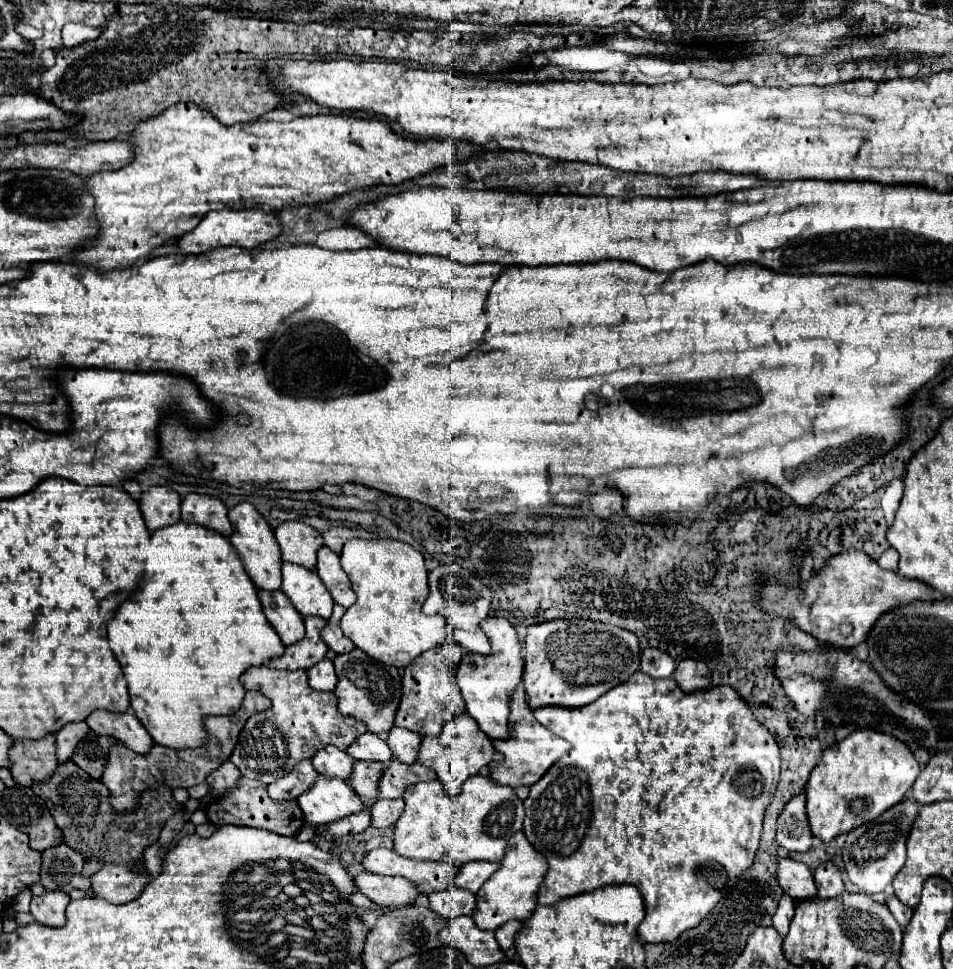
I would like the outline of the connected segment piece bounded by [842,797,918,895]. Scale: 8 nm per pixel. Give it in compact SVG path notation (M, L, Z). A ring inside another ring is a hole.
M906 797L888 811L884 811L880 817L876 817L872 823L864 823L848 833L846 845L842 849L842 859L846 865L848 879L860 891L864 891L866 895L882 893L892 883L892 879L906 861L906 839L910 835L916 817L918 817L918 801Z

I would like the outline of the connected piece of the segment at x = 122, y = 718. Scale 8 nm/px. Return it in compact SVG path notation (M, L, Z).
M96 709L88 715L86 723L94 733L110 735L136 753L148 753L154 743L134 713L112 713L106 709Z

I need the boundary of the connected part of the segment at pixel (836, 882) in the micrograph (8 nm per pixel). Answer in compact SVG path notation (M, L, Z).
M826 861L814 869L814 881L818 887L818 895L822 899L840 897L844 893L844 883L840 877L840 867L834 861Z

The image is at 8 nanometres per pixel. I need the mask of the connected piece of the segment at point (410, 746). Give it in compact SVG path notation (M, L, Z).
M400 727L390 729L388 739L386 739L394 757L400 759L402 763L414 763L416 761L418 751L420 751L420 741L422 741L422 737L418 733L408 731L408 729L400 729Z

